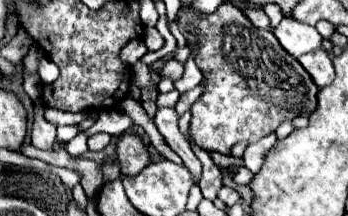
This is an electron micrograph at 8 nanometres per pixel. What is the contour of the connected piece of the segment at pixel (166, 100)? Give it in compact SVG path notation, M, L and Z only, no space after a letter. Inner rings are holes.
M178 91L158 93L158 97L156 97L156 105L158 105L158 107L174 107L178 99L180 99L180 93L178 93Z

